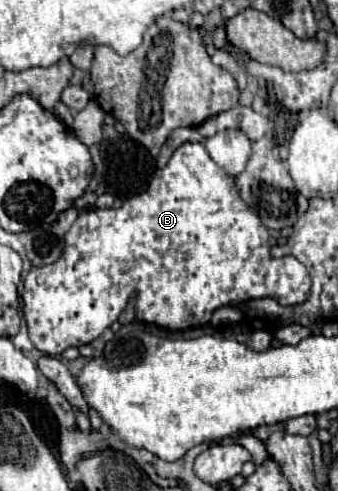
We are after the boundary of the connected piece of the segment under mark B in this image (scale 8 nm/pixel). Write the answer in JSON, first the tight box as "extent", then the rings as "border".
{"extent":[23,142,311,356],"border":[[[199,142],[181,144],[165,168],[157,170],[149,188],[129,198],[121,208],[81,210],[75,224],[65,234],[61,258],[49,266],[35,266],[23,286],[23,316],[29,338],[37,350],[59,356],[67,346],[89,344],[109,328],[135,294],[137,320],[169,330],[203,326],[213,310],[237,306],[249,298],[275,298],[281,306],[305,302],[311,290],[307,268],[293,256],[269,256],[269,234],[257,212],[241,200],[233,178],[211,158],[199,160]]]}

